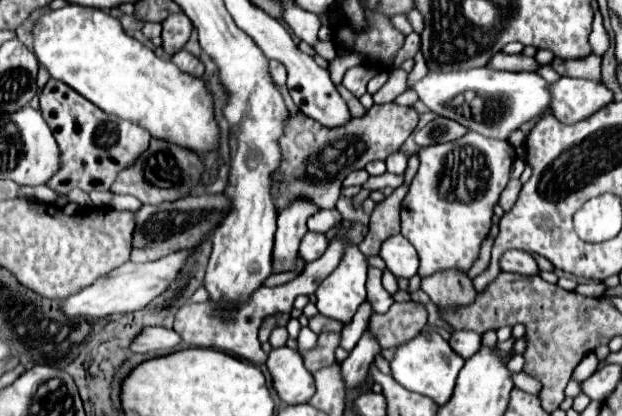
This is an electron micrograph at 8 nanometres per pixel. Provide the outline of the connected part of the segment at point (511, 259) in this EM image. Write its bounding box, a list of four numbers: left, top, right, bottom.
[499,250,539,276]

